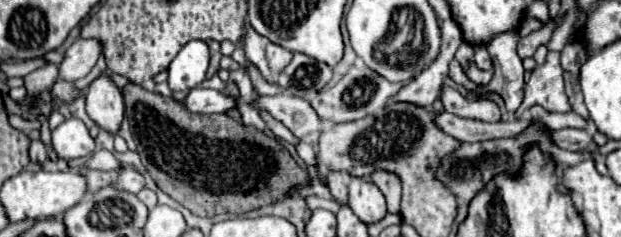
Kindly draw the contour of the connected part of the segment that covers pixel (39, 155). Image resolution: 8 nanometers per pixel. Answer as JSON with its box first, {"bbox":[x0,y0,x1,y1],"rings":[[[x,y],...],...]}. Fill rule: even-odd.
{"bbox":[29,140,47,162],"rings":[[[33,140],[29,148],[29,156],[31,156],[31,162],[45,162],[47,160],[45,144],[41,140]]]}

